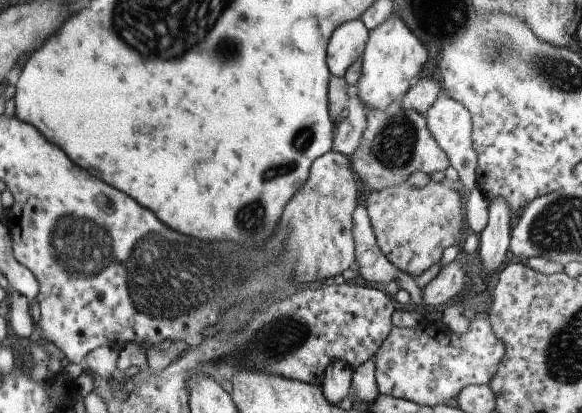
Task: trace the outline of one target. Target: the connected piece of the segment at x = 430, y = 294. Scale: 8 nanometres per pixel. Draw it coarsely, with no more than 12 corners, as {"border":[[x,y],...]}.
{"border":[[452,260],[419,289],[435,309],[464,289],[465,267]]}

